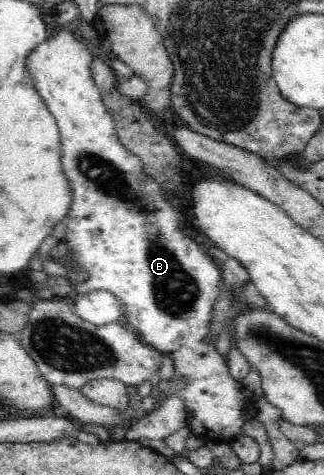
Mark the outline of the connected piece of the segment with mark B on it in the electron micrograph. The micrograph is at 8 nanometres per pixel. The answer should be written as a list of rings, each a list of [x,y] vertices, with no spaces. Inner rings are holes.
[[[64,28],[38,44],[25,62],[37,93],[57,121],[63,144],[63,172],[73,188],[73,204],[69,206],[64,220],[66,235],[63,240],[68,250],[66,258],[73,258],[73,262],[79,264],[79,268],[89,276],[86,281],[73,287],[74,291],[69,297],[99,290],[117,296],[124,307],[124,323],[143,342],[174,361],[173,380],[186,384],[180,396],[187,408],[188,428],[203,440],[230,441],[239,435],[247,421],[256,416],[257,410],[255,403],[242,395],[241,382],[231,377],[228,356],[219,354],[213,340],[208,340],[211,312],[222,282],[221,265],[213,262],[213,257],[206,253],[196,235],[187,237],[183,234],[182,228],[179,228],[179,209],[169,202],[161,183],[145,173],[141,159],[121,144],[116,123],[104,105],[90,71],[91,63],[92,53],[87,43],[79,42],[74,30]]]

